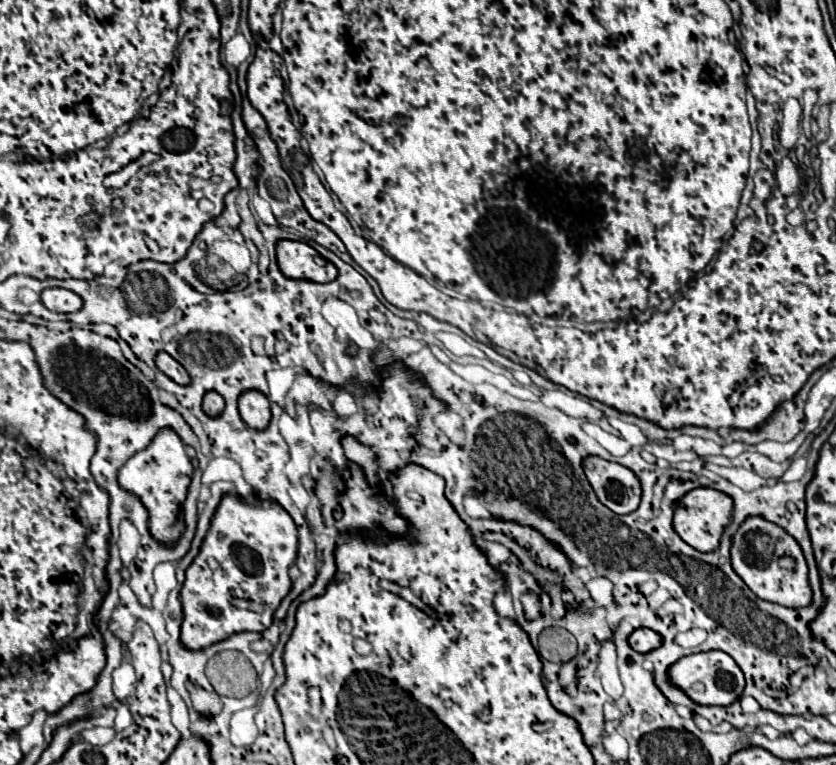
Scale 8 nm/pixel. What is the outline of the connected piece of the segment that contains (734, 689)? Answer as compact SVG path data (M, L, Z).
M710 650L710 652L698 652L680 658L668 668L668 678L670 684L686 692L692 702L702 704L702 706L728 706L736 702L744 690L744 674L738 668L738 664L724 652L720 650Z

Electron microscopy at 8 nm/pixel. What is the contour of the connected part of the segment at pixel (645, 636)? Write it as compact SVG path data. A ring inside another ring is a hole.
M638 628L638 630L634 630L634 632L628 636L628 644L630 644L636 652L640 652L640 654L646 654L646 652L658 648L658 646L660 646L660 640L662 640L662 638L660 638L654 630L650 630L650 628Z

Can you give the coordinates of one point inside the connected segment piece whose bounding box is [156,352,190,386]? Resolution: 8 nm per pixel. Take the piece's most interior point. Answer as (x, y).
(165, 362)

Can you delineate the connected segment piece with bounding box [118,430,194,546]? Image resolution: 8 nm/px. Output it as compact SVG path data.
M160 430L148 448L136 452L118 472L120 488L140 498L148 510L148 532L162 546L176 544L186 528L182 504L188 494L192 472L194 468L184 450L184 444L172 430Z

